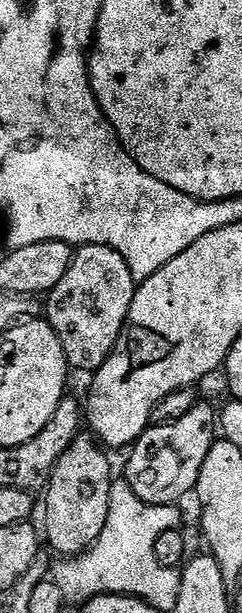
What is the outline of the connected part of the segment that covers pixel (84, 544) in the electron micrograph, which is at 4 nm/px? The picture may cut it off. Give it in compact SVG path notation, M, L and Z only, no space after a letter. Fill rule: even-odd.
M82 433L55 465L44 496L45 519L49 522L44 534L48 546L50 543L58 551L58 556L76 557L85 554L97 542L107 525L115 476L105 454L106 448L92 434Z

